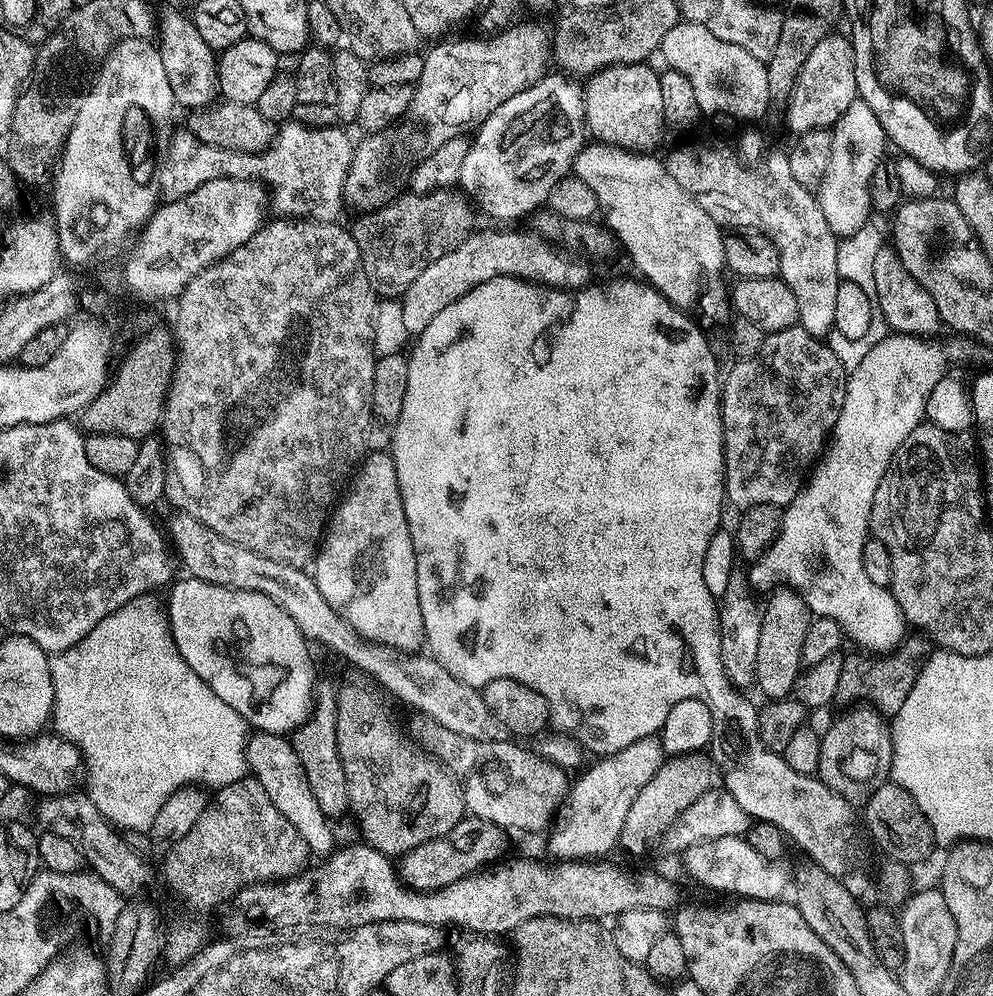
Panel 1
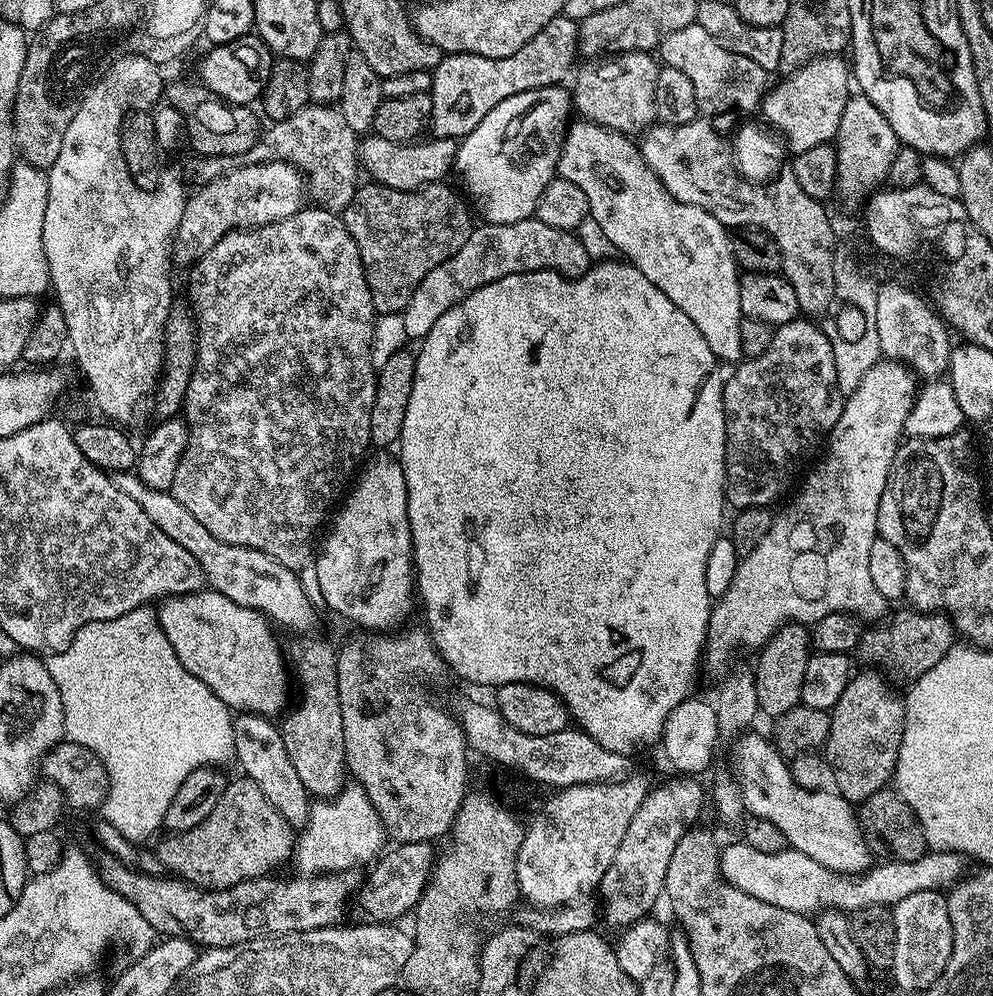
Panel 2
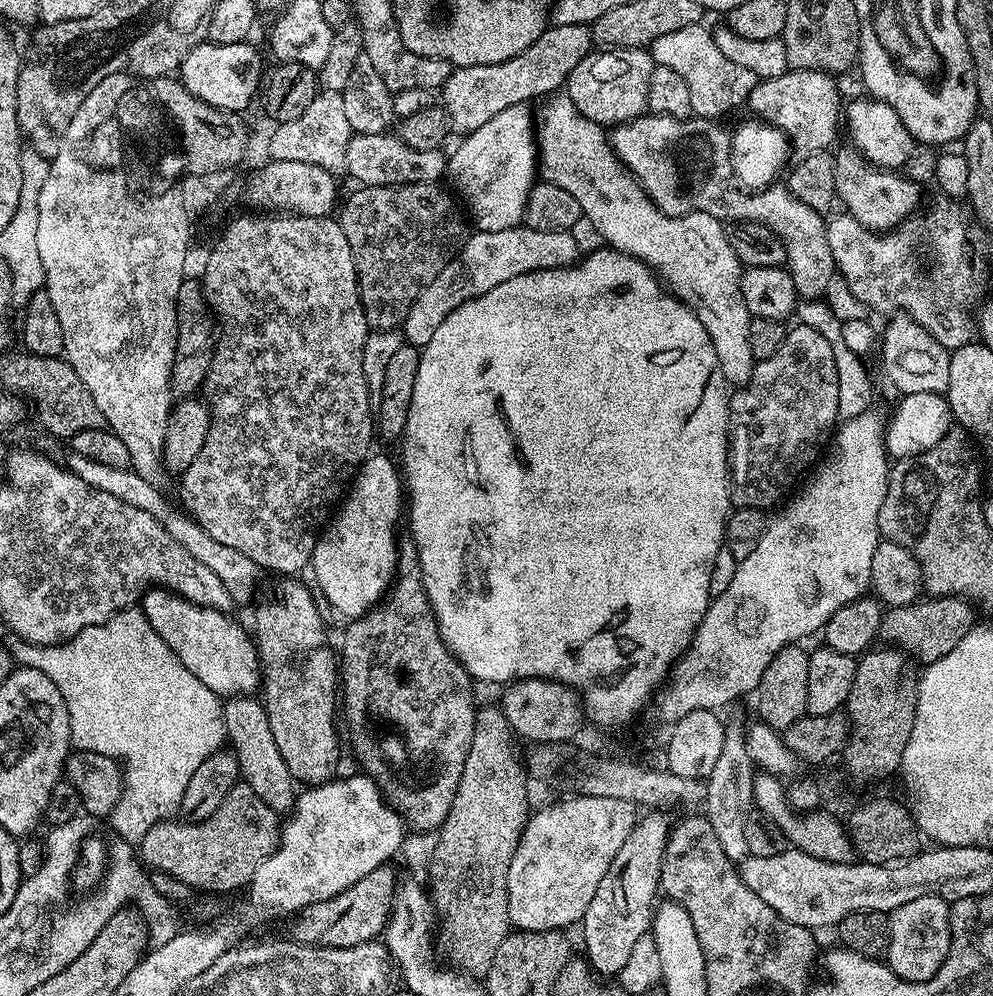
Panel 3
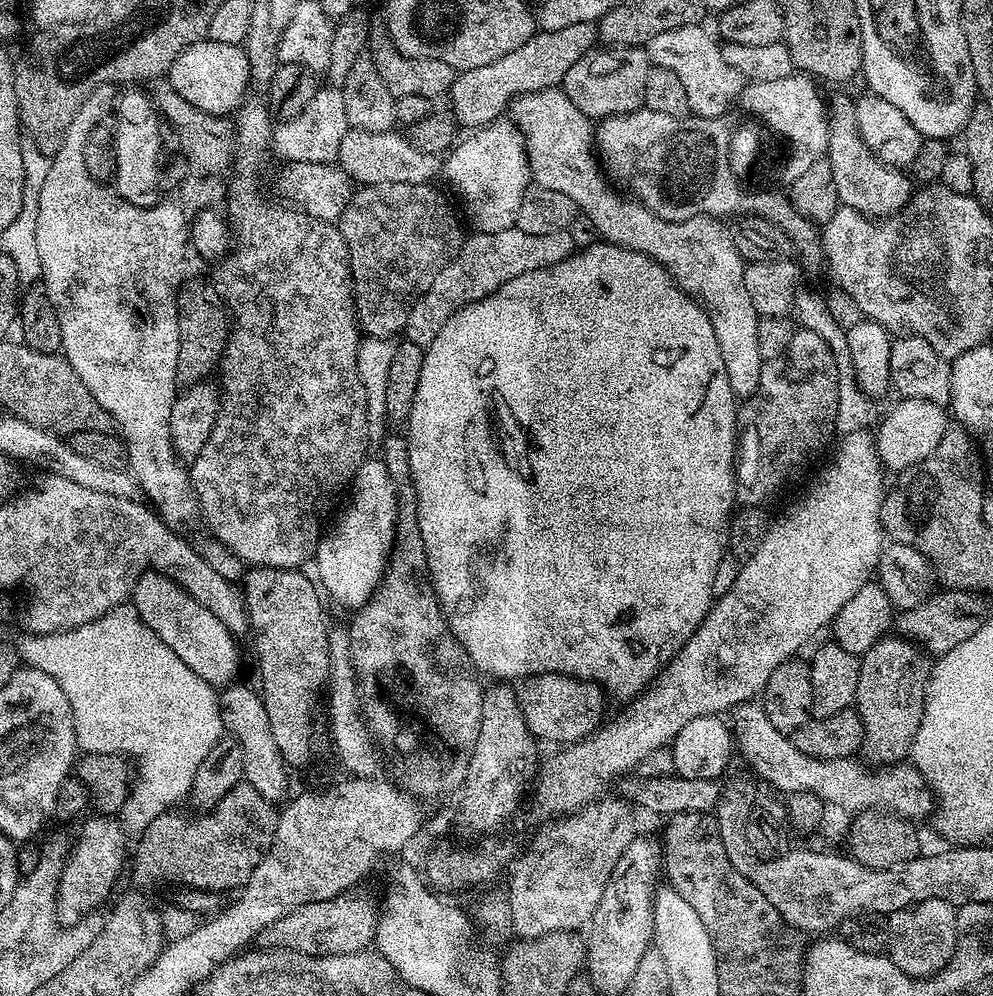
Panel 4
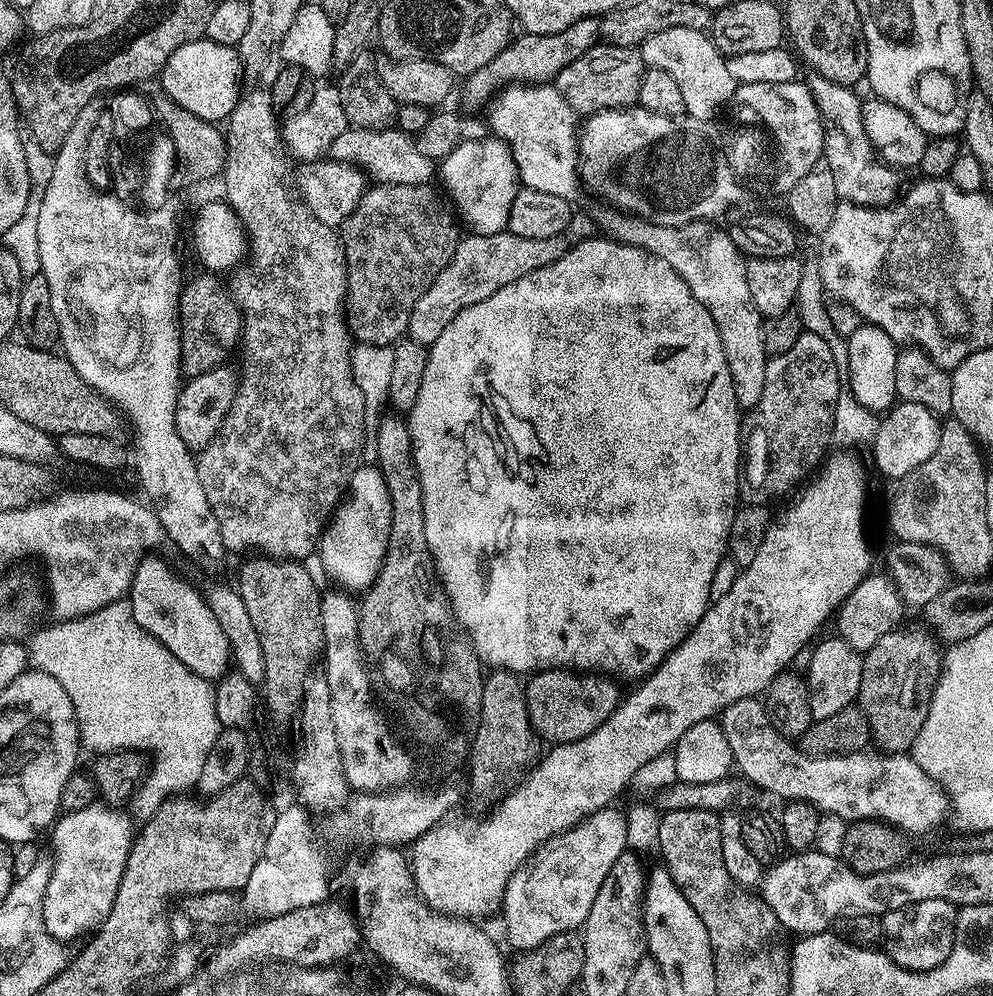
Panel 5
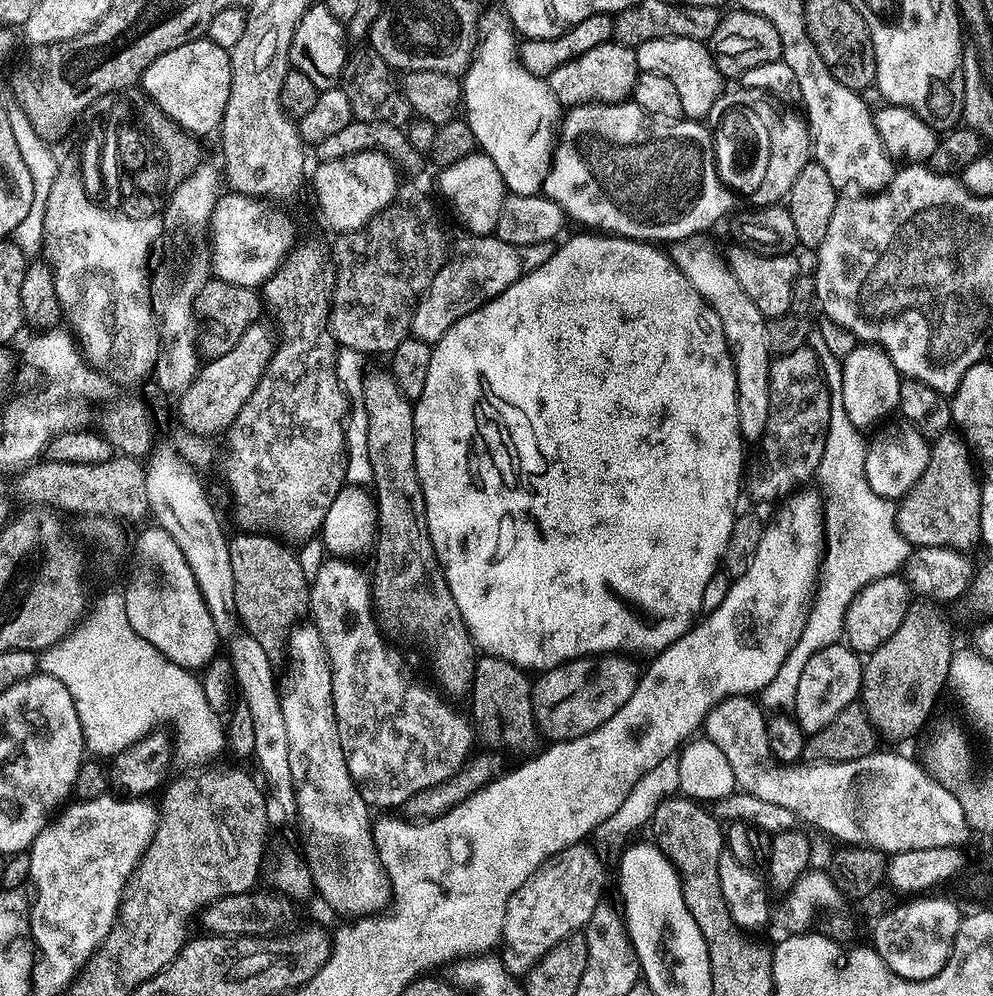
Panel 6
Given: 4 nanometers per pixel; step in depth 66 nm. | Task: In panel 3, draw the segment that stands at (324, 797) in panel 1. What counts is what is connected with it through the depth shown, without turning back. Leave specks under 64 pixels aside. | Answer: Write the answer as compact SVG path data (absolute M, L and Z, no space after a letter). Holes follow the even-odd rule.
M288 578L283 582L284 589L277 594L276 600L269 604L264 604L256 612L256 632L254 628L254 643L256 651L260 653L260 663L262 665L262 703L266 714L270 718L270 730L274 733L274 743L278 745L278 751L282 753L282 762L286 762L286 770L290 770L292 779L304 786L315 786L317 784L326 784L337 775L336 767L340 764L340 736L336 733L336 720L338 724L338 656L328 645L328 636L324 633L324 620L320 617L320 612L316 609L317 597L313 589L307 588L304 584L299 584L299 579Z

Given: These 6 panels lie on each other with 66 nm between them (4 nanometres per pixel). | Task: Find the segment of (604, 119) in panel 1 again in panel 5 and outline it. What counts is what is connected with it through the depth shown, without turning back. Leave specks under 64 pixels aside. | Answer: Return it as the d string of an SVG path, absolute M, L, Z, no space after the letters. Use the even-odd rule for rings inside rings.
M597 42L588 55L578 58L578 62L570 62L566 70L556 75L554 86L577 114L604 112L607 108L630 108L638 101L645 67L636 48Z

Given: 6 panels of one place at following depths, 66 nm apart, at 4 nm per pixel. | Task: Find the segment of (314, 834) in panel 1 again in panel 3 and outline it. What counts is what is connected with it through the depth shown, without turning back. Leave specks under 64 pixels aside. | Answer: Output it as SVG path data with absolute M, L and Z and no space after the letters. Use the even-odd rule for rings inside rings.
M251 695L247 696L233 696L231 698L225 699L223 701L224 706L224 731L226 733L227 743L230 745L230 751L237 758L237 764L240 767L240 776L242 777L243 783L246 783L250 786L250 790L254 790L254 794L258 794L258 798L262 798L262 802L266 802L266 806L270 806L272 809L277 812L277 814L288 814L293 811L296 807L296 797L298 795L298 784L297 781L292 779L290 770L286 770L286 762L282 762L282 753L278 751L278 745L274 743L274 733L270 730L270 718L266 714L263 703L259 699L253 698Z

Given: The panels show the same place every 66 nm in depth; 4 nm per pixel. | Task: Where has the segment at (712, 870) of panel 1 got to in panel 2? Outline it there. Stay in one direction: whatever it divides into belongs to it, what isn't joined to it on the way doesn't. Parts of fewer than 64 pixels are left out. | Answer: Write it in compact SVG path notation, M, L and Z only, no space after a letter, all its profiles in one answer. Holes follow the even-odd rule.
M743 842L728 845L725 843L720 849L720 873L727 878L729 884L738 886L738 890L742 890L762 902L770 902L770 906L778 906L782 910L790 910L803 916L819 914L825 910L851 914L866 906L878 906L879 904L894 906L898 902L902 902L902 898L910 898L910 894L918 894L922 890L931 892L948 890L965 875L964 863L966 863L965 857L959 852L929 850L920 860L889 859L887 862L877 863L858 876L843 876L834 870L826 870L826 866L814 862L814 858L806 858L806 854L795 850L778 854L761 854L759 850L754 850L754 846Z

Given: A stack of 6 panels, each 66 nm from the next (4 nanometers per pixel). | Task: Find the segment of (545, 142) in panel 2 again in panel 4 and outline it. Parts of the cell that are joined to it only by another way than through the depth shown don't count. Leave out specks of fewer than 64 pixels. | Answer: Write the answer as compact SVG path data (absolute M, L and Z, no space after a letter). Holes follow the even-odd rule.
M493 122L468 134L465 140L463 137L447 153L442 164L443 175L448 175L453 190L464 203L463 215L472 219L476 232L497 232L513 227L518 218L518 206L522 206L524 191L530 186L524 137L515 123L504 123Z

